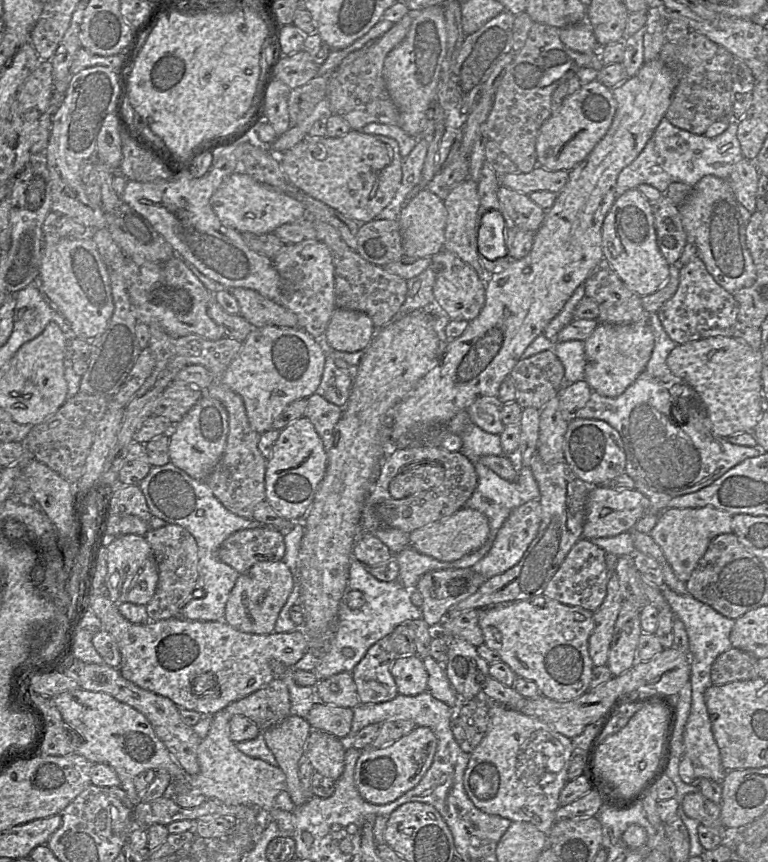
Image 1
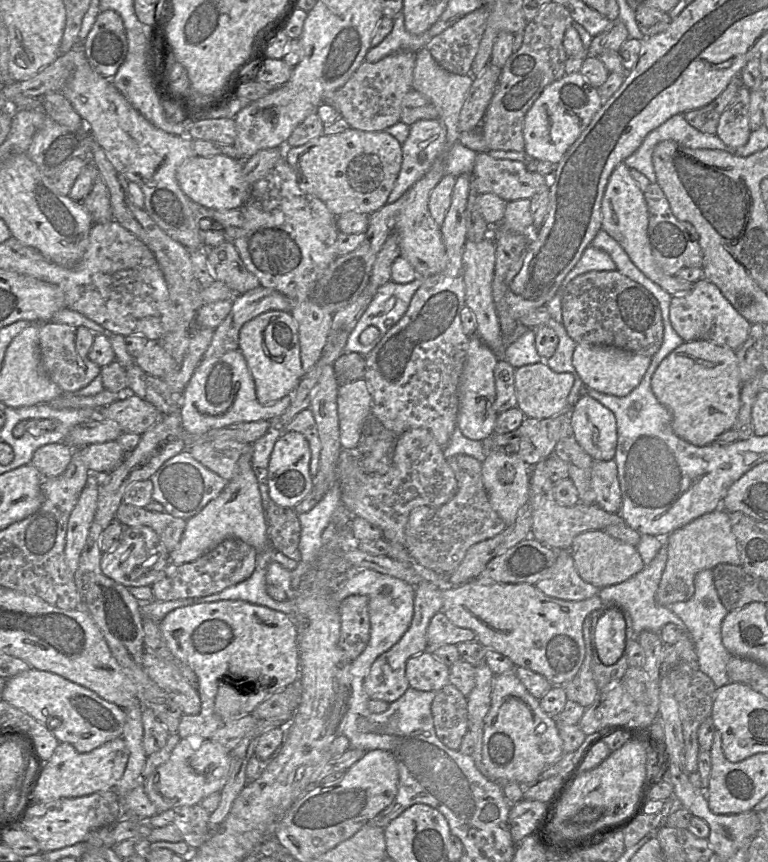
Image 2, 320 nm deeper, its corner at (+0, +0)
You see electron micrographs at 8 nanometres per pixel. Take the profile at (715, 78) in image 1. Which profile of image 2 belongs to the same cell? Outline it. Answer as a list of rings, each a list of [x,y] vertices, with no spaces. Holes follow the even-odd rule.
[[[739,75],[733,77],[724,91],[712,102],[683,113],[685,120],[702,133],[716,135],[719,118],[738,90],[744,86]]]

